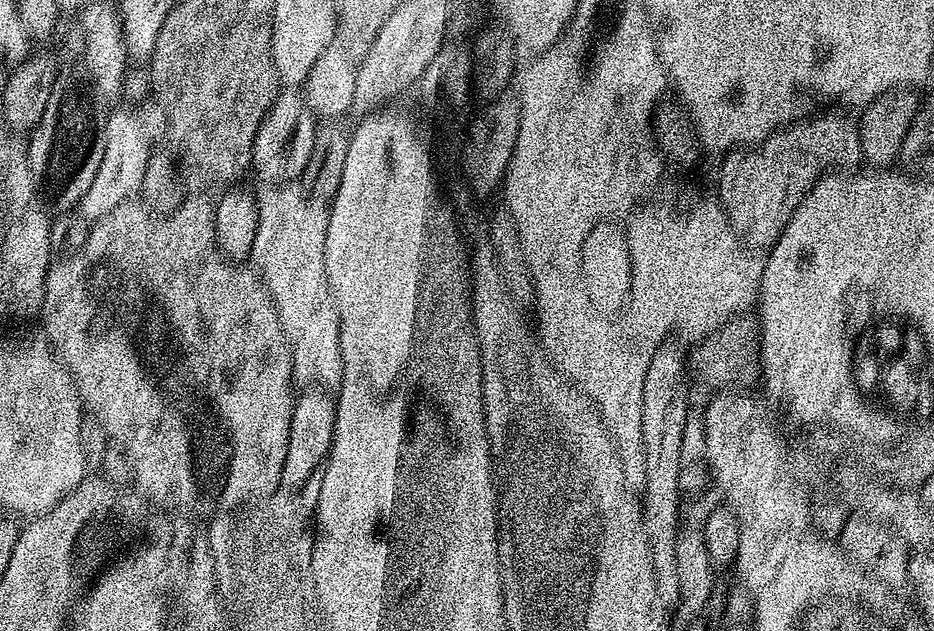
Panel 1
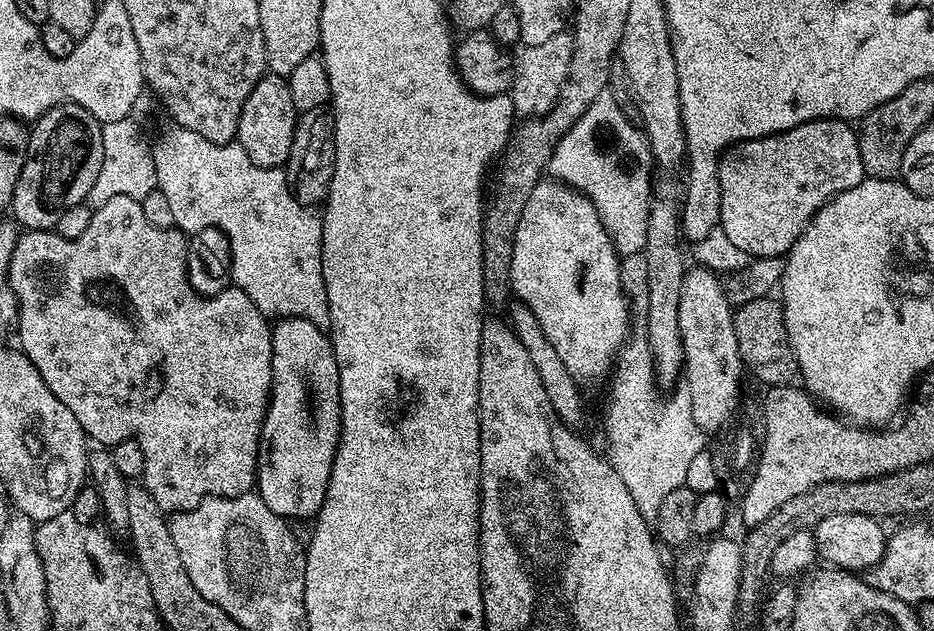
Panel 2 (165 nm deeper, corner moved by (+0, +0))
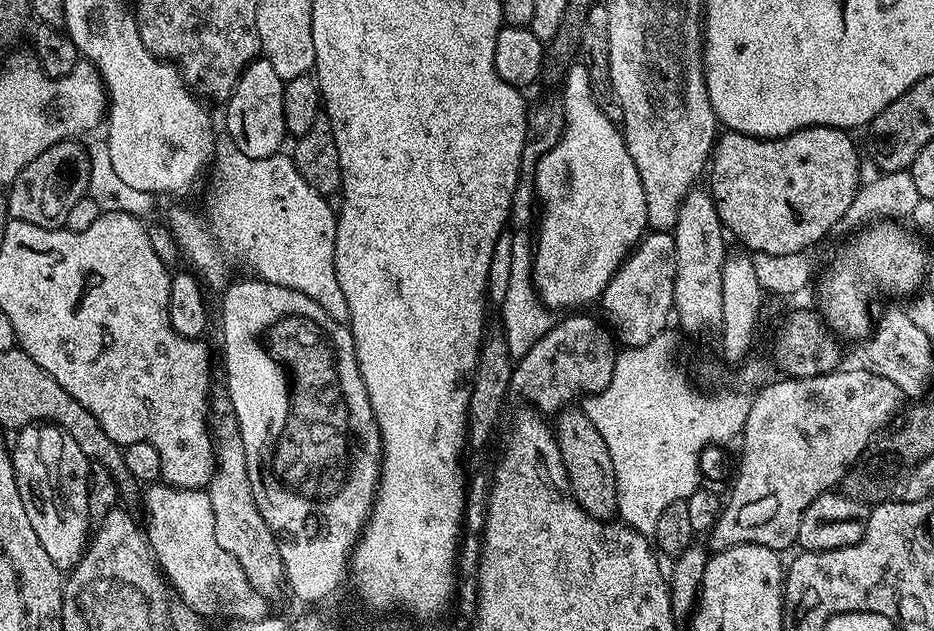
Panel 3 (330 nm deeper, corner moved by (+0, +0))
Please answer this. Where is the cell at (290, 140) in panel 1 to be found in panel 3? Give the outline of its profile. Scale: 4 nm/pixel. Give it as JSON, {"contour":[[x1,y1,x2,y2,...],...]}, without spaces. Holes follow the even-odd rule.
{"contour":[[263,58,251,60,246,70,232,87,232,94,226,101,228,109,224,112,224,124,228,127,227,139,234,142,242,154,250,158,266,158,277,155,286,141,282,98,286,81,278,78,274,66]]}

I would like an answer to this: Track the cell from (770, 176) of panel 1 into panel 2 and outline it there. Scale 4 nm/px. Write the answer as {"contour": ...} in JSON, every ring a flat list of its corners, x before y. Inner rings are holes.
{"contour":[[808,120,804,124,794,126,785,132,779,132,773,136,763,136,757,140,742,140,732,145,720,158,718,166,718,182,722,194,722,210,720,211,719,226,726,232,727,237,737,246,738,250,744,250,749,258,780,258,783,257,794,246,794,242,802,234,802,230,811,222,812,215,824,205,827,200,832,199,838,192,845,192,854,186,861,184,866,179,864,167,862,166,862,154,860,153,860,137,857,129,846,120]]}

